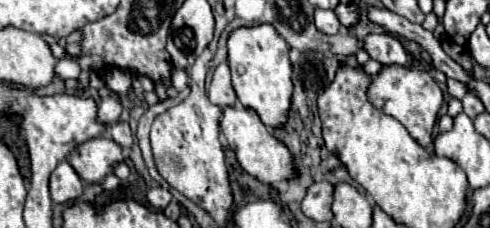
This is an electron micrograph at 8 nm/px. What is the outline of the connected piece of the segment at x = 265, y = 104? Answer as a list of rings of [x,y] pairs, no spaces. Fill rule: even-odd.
[[[262,23],[262,25],[254,25],[254,27],[238,27],[230,33],[228,37],[228,65],[232,69],[232,85],[234,91],[240,99],[240,103],[248,109],[254,109],[258,113],[258,117],[270,125],[270,127],[278,127],[286,121],[288,109],[290,109],[290,97],[292,97],[292,65],[290,65],[290,57],[288,57],[288,45],[286,41],[278,35],[278,31],[274,29],[272,23]],[[238,67],[244,67],[244,73],[238,73]]]

